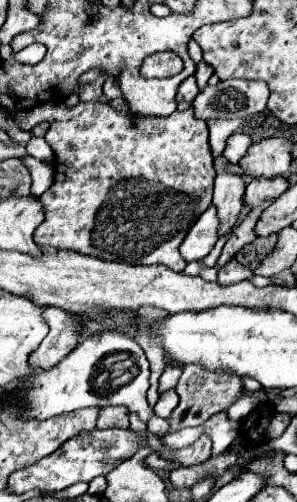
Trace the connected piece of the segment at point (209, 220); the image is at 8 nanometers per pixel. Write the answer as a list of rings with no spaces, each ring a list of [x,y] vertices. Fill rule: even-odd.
[[[208,207],[190,227],[186,239],[180,245],[180,253],[190,263],[204,259],[212,247],[214,247],[214,207]]]

